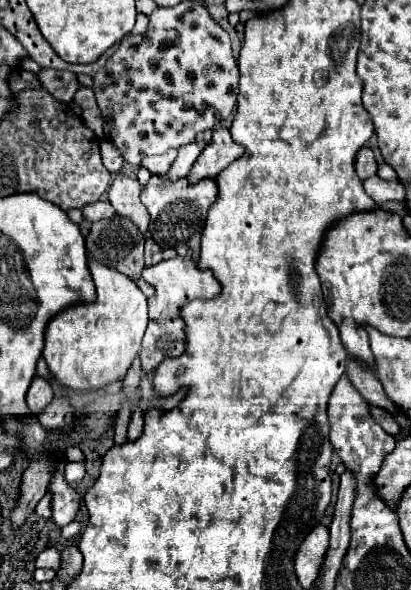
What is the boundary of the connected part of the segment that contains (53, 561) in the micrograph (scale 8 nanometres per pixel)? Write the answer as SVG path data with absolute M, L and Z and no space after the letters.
M54 547L44 549L44 551L36 557L36 567L42 567L42 569L54 569L54 571L58 571L58 569L60 569L60 563L62 563L60 553L58 553L58 549L54 549Z

